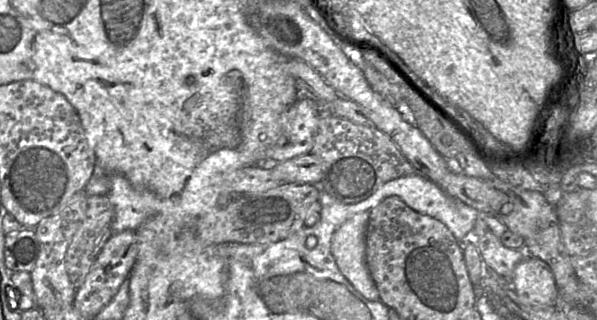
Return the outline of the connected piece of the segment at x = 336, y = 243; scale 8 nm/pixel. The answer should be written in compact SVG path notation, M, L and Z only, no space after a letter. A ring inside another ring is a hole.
M370 211L360 212L344 222L333 234L331 253L344 277L369 301L378 301L379 292L366 264L366 232Z

